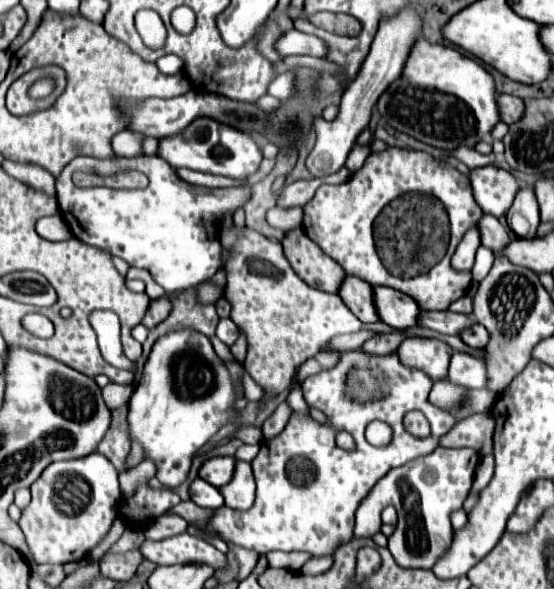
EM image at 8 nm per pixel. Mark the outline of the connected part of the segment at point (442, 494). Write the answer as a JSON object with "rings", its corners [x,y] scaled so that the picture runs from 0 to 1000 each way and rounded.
{"rings":[[[785,761],[764,778],[702,798],[648,856],[637,913],[666,913],[684,903],[684,873],[695,856],[709,856],[720,873],[720,890],[702,910],[702,934],[713,954],[727,964],[782,964],[814,927],[814,869],[836,859],[861,788],[865,771],[850,761]]]}

